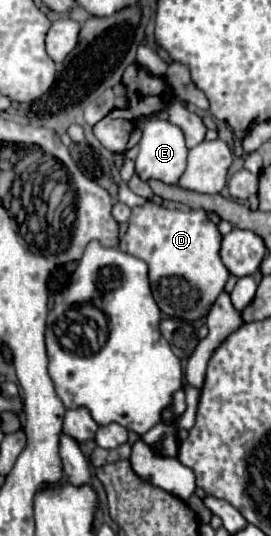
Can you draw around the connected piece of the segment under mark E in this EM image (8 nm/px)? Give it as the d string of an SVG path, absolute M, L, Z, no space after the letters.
M148 120L140 140L136 172L142 180L158 178L166 184L178 184L186 170L186 142L178 126L166 120Z

